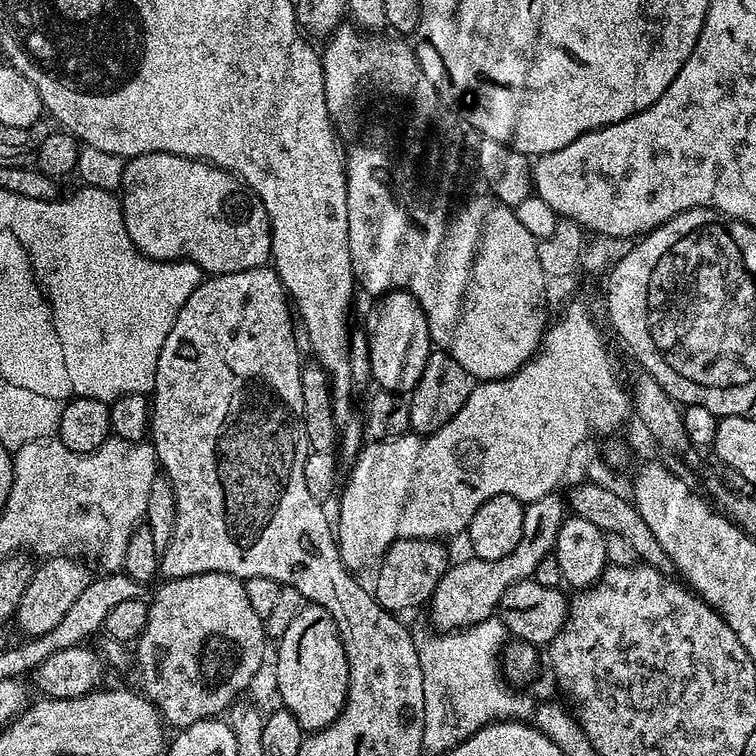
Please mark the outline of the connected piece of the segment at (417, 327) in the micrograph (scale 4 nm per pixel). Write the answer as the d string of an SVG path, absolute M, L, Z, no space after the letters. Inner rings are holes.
M385 292L368 312L366 331L369 340L371 379L386 392L411 393L420 380L428 357L434 351L428 319L418 302L409 292Z

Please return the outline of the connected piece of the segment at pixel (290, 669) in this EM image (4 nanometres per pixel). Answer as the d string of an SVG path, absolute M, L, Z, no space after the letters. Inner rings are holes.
M308 602L303 610L289 624L282 637L282 644L274 649L276 656L276 688L280 691L279 703L287 708L304 727L305 733L319 732L333 724L340 716L344 703L348 700L348 659L344 653L344 643L340 637L334 618L322 606Z

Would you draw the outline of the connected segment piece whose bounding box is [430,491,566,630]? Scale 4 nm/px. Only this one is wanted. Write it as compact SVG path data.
M559 491L529 501L524 507L522 538L506 558L488 560L470 556L460 564L453 563L446 575L439 580L430 599L433 614L440 616L441 629L470 628L483 620L493 619L508 588L522 580L531 579L536 573L538 563L551 555L565 515L566 502Z

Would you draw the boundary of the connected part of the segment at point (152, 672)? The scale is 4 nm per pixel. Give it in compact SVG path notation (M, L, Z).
M221 572L164 580L148 604L148 621L134 641L134 668L140 671L143 695L160 711L165 725L189 728L199 720L227 713L240 691L255 678L264 664L265 621L254 612L244 589L245 581Z

